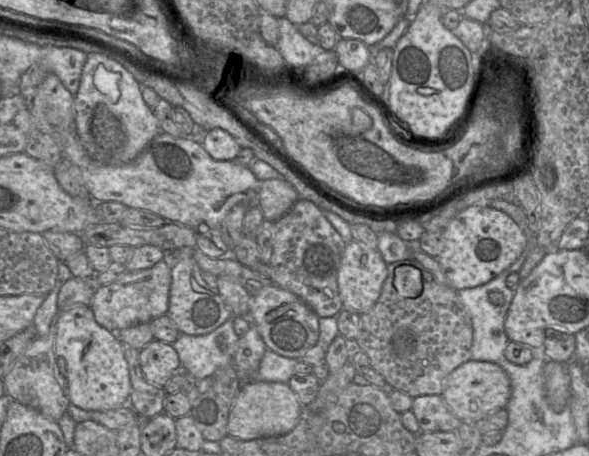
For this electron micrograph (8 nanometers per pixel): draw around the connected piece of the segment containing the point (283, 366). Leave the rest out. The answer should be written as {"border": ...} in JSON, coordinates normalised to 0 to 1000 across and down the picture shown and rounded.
{"border":[[[453,765],[441,792],[438,811],[428,820],[424,836],[477,838],[489,842],[501,820],[508,787],[477,781]]]}

